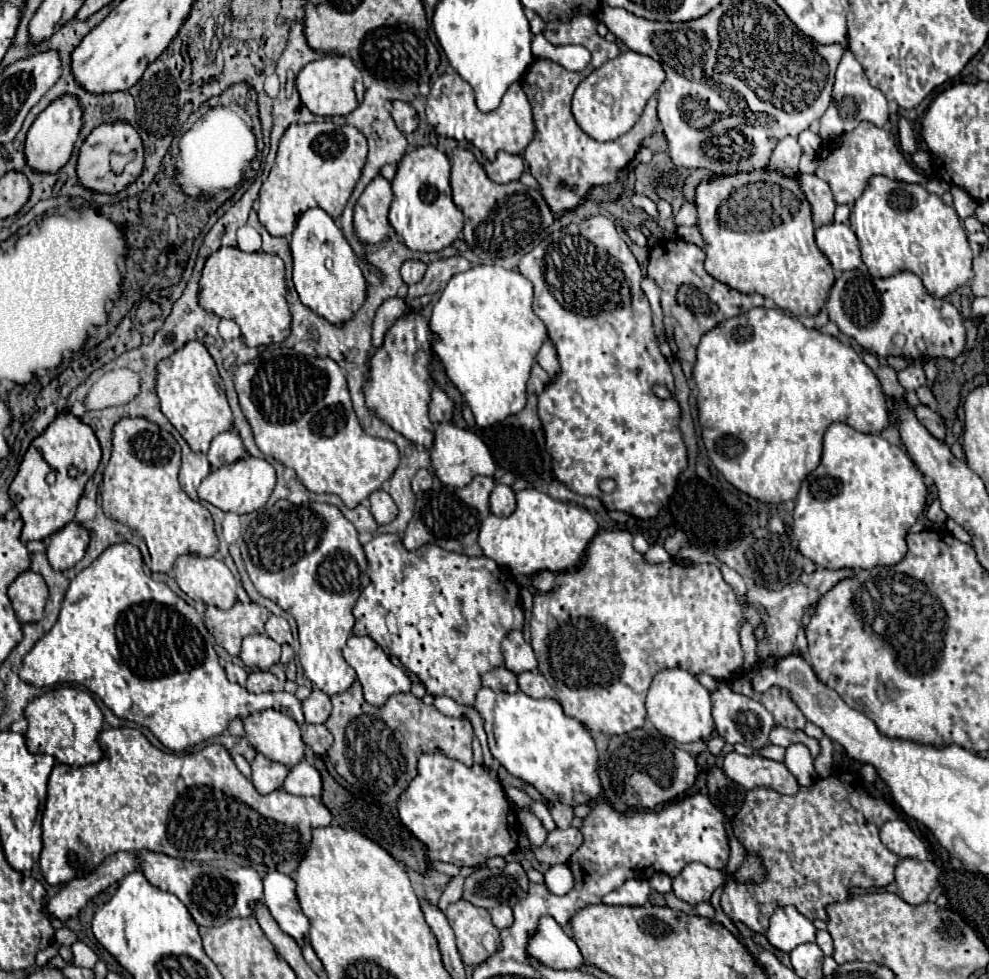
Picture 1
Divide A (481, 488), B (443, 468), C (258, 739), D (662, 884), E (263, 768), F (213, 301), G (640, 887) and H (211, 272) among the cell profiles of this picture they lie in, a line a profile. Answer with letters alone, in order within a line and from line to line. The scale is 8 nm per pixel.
A
B
C
D
E
F H
G

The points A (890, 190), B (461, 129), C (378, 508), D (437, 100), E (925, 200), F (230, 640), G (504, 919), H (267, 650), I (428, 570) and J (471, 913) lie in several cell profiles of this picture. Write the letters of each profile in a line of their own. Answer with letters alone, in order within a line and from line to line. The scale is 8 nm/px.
A E
B D
C
F
G
H
I
J

